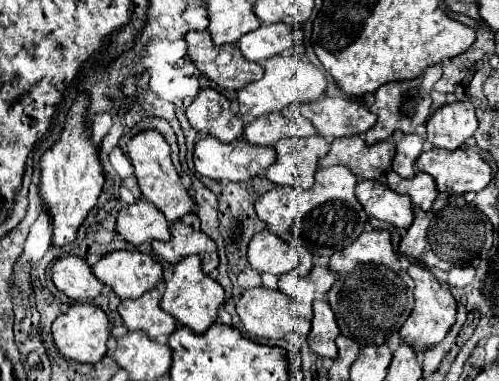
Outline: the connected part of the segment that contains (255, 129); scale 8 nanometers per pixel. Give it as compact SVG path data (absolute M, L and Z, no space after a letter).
M278 112L260 116L244 126L244 140L254 146L274 146L286 136L312 136L316 134L312 122L306 118L284 118Z

